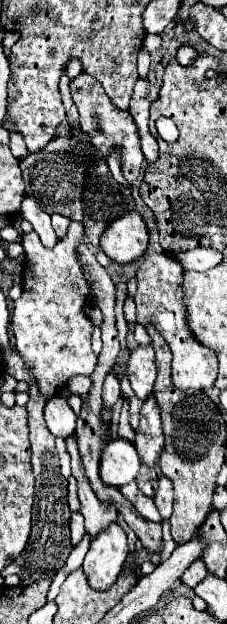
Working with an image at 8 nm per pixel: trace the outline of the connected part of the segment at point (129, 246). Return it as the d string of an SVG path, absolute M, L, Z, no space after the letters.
M139 211L113 221L101 235L101 249L119 265L137 261L149 245L149 231Z

